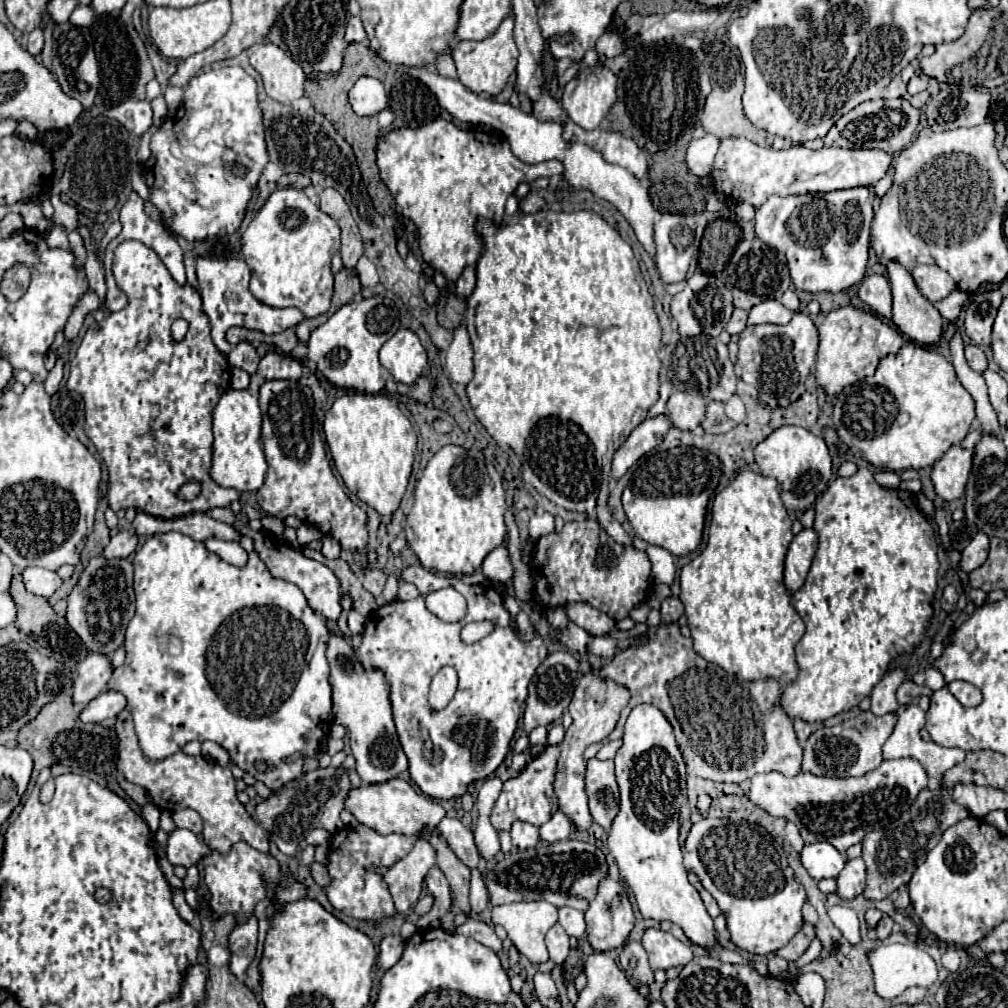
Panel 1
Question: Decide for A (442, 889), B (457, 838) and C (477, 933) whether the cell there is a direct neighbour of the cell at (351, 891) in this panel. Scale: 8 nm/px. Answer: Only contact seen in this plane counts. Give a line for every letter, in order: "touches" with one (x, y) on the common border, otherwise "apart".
A: apart
B: apart
C: apart

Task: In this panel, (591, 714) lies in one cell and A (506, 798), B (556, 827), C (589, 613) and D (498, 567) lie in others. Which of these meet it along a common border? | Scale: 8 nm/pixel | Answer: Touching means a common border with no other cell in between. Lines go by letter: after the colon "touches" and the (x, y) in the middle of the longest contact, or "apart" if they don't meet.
A: touches (554, 778)
B: touches (568, 819)
C: apart
D: apart

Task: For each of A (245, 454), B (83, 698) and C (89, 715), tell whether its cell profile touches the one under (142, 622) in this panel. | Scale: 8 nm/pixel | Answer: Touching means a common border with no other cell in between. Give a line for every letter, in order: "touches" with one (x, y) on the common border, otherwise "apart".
A: apart
B: touches (109, 679)
C: touches (120, 693)

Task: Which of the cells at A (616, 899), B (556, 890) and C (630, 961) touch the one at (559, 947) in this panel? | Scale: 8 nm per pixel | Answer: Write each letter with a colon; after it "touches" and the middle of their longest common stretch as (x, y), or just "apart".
A: apart
B: apart
C: apart

